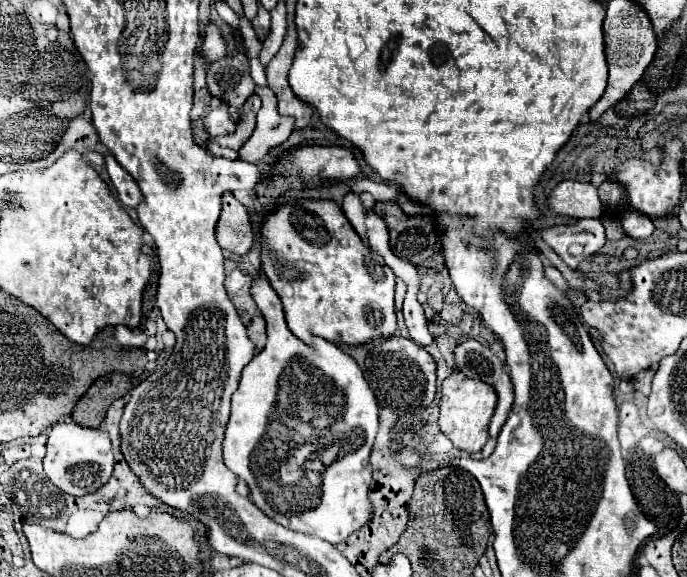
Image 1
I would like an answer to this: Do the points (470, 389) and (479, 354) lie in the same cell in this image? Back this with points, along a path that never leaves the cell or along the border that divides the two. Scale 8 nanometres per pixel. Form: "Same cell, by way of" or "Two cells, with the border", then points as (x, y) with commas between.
Two cells, with the border (456, 370), (468, 378), (483, 380), (496, 390), (496, 411), (493, 413), (492, 421), (489, 421), (489, 435), (491, 437)

